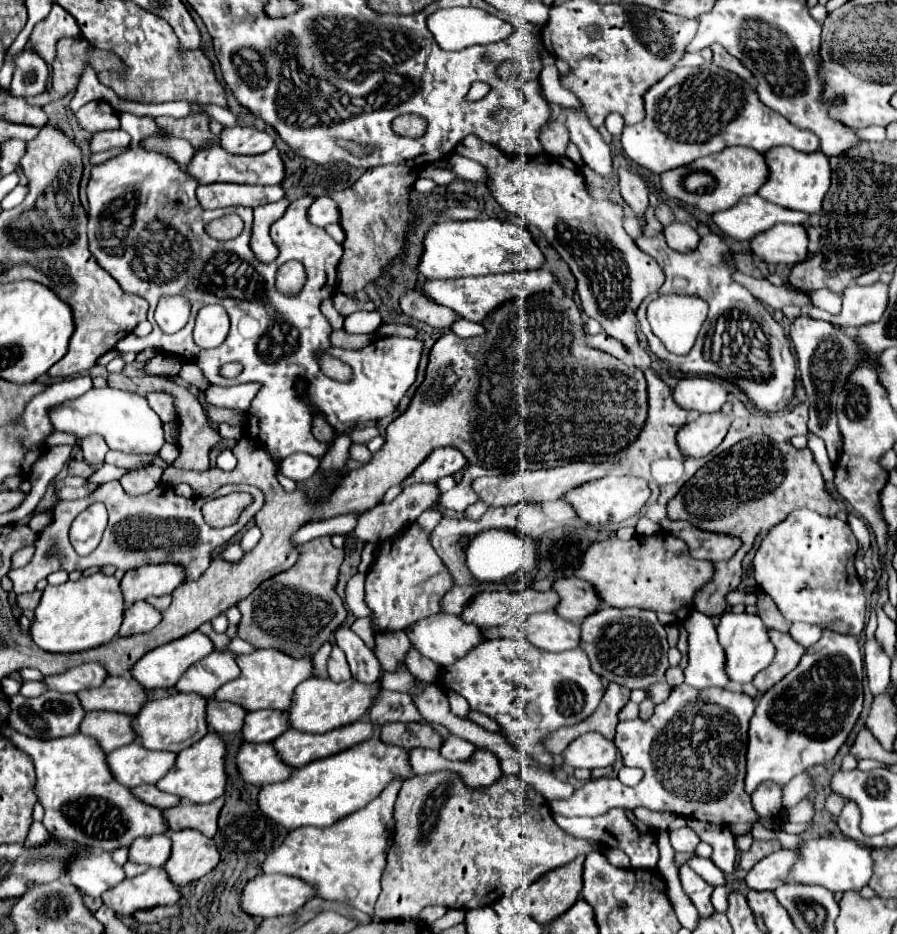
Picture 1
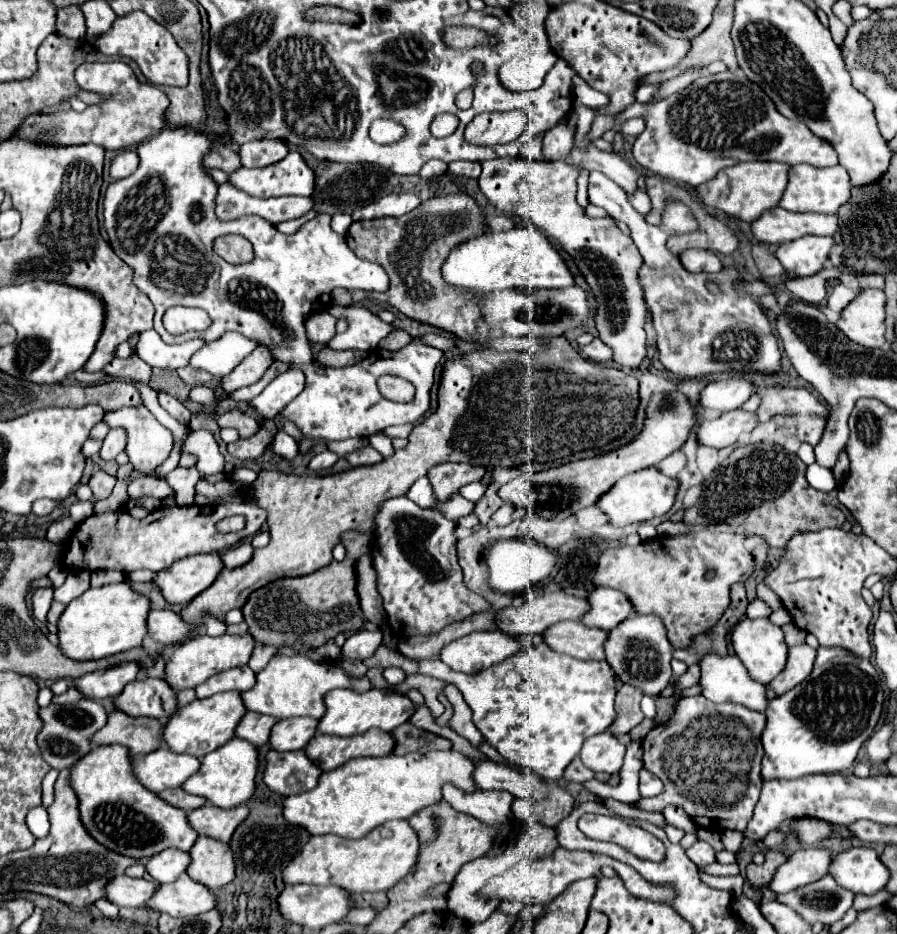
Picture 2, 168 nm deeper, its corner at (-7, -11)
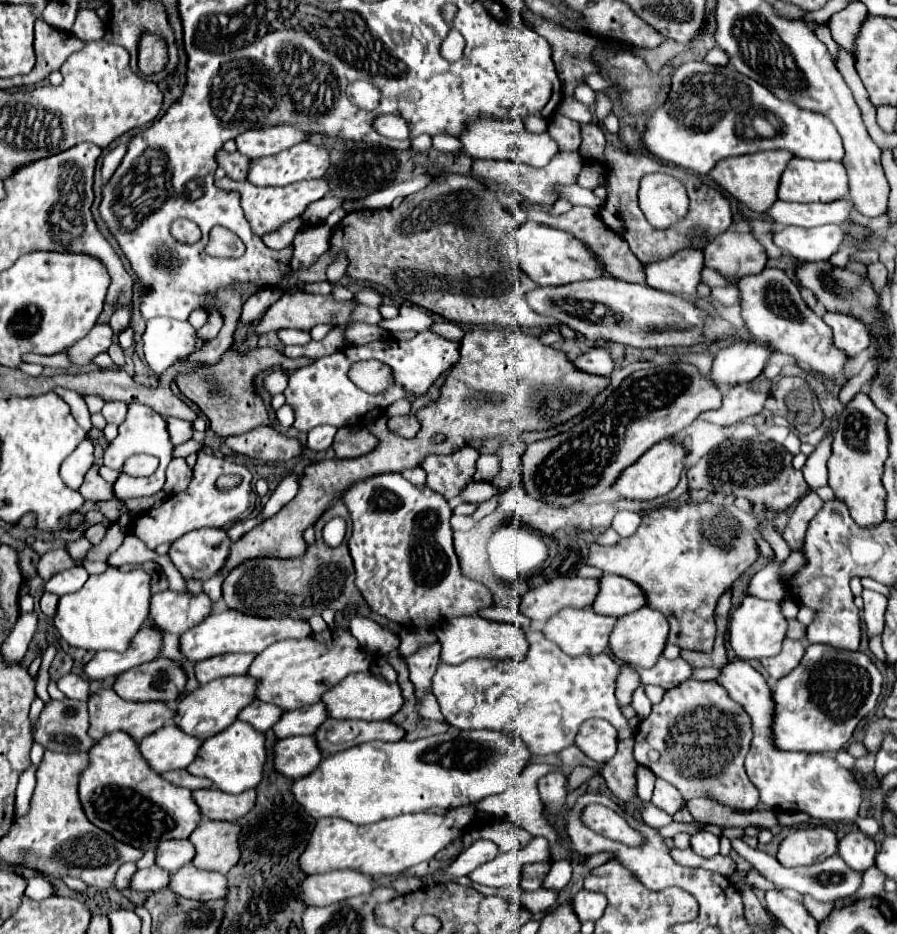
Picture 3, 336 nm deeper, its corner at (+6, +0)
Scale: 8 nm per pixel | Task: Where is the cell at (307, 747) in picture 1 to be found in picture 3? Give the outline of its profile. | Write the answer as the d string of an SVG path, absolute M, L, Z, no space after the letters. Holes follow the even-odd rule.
M327 719L317 731L315 741L319 751L329 757L337 751L367 743L367 741L399 741L403 739L403 729L391 721L335 721Z

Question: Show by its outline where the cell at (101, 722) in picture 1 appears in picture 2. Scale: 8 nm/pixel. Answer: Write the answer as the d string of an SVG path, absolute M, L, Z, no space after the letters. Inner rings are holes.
M120 710L108 714L108 722L92 736L92 746L122 744L132 756L148 754L164 746L162 740L164 722L156 718L134 718Z

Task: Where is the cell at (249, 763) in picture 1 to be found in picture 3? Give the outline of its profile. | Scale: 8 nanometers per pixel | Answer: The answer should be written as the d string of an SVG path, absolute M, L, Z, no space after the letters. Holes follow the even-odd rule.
M313 735L279 739L273 747L273 753L275 753L273 759L275 771L289 779L305 777L321 763L321 753L315 745Z

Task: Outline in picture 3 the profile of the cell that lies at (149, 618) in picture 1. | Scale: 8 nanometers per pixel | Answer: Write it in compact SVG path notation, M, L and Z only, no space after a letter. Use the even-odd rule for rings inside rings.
M167 589L151 597L149 623L161 633L183 635L187 629L203 621L209 613L211 613L211 601L205 593L179 595Z

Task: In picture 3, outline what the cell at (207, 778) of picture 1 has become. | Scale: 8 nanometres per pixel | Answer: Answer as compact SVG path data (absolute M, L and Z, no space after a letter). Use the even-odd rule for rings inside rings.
M235 721L233 725L229 725L221 733L203 741L195 761L187 767L187 771L191 775L211 779L213 785L225 793L237 795L247 789L253 789L261 781L263 763L265 763L265 737L263 737L263 733L255 731L251 725L247 725L243 721Z

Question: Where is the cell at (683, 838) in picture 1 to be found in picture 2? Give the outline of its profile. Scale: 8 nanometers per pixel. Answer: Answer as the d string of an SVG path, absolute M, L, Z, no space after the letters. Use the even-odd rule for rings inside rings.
M696 840L694 846L690 850L686 850L686 854L698 868L704 868L704 866L716 862L716 850L702 840Z

